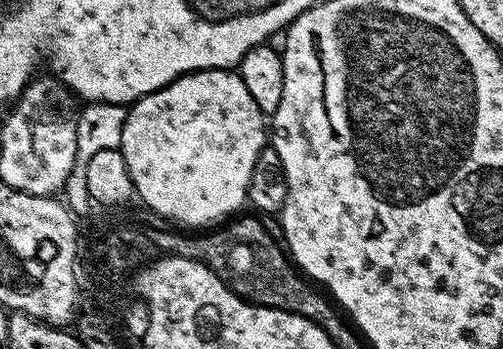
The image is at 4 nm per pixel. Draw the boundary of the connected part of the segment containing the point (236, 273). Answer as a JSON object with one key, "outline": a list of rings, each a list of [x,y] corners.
{"outline":[[[260,218],[236,219],[222,231],[201,233],[199,247],[203,251],[200,256],[203,257],[203,265],[213,270],[230,287],[228,290],[232,294],[240,295],[249,303],[283,309],[287,313],[307,317],[311,323],[320,324],[330,300],[294,266],[290,256],[271,237],[271,233],[263,229]]]}

